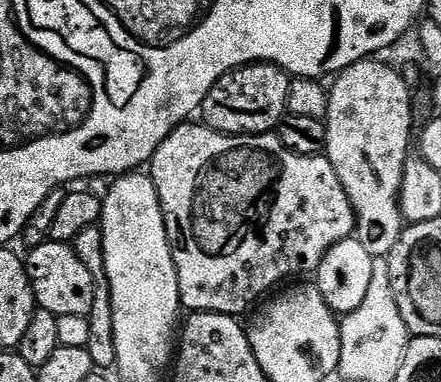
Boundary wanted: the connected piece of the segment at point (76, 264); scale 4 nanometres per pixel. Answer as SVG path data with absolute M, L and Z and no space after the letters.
M49 240L42 243L41 246L31 247L27 253L26 269L37 307L56 314L57 318L62 316L82 316L87 318L89 312L94 308L94 276L90 276L90 268L86 268L86 264L82 264L82 260L78 260L75 249L69 243Z

